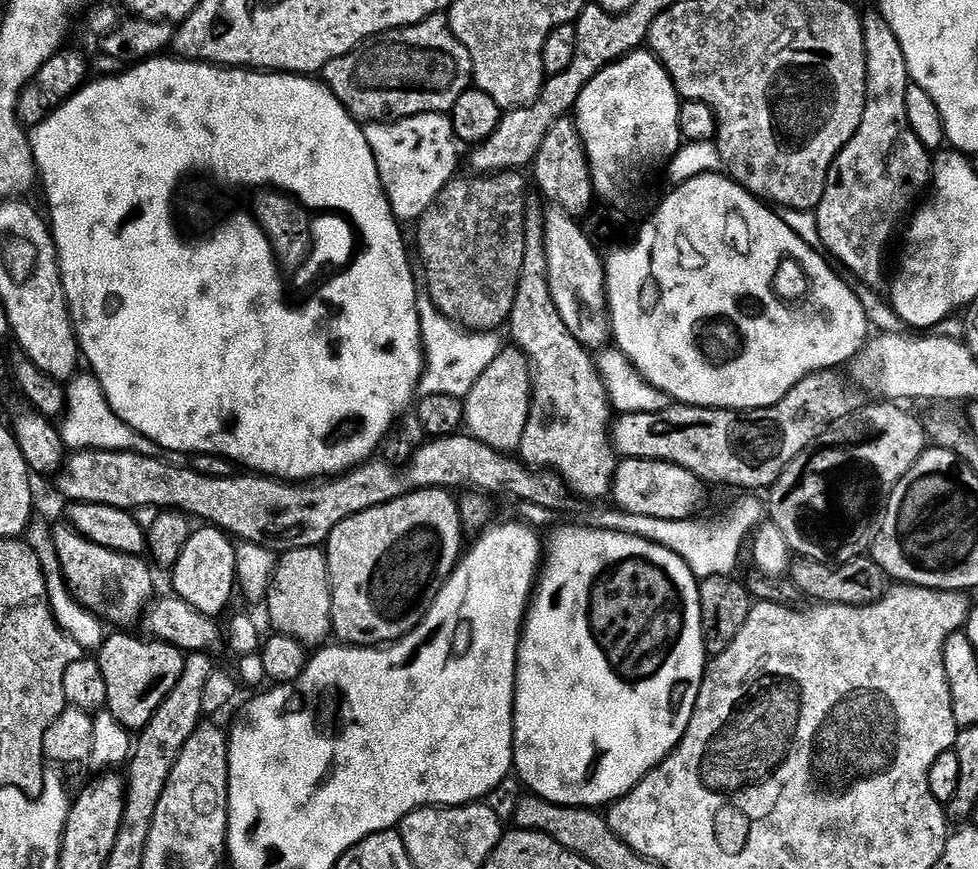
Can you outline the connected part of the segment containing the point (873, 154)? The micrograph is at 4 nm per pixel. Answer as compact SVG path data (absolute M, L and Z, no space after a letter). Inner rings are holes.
M872 10L868 13L865 11L862 21L866 50L866 78L868 79L868 97L862 122L854 138L850 138L848 145L836 155L836 160L828 171L828 181L826 190L822 194L822 202L814 211L820 244L828 247L827 255L837 265L845 264L866 287L876 288L884 280L884 255L888 252L888 243L895 238L896 231L898 236L902 225L917 207L918 201L929 191L934 160L929 149L924 148L922 142L918 142L914 130L910 130L908 125L906 90L910 81L906 54L902 54L902 46L898 46L898 38L879 11Z

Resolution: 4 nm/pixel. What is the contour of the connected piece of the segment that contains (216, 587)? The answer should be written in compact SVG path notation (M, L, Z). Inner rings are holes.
M200 526L193 531L190 542L186 542L186 550L182 550L182 558L178 558L175 568L171 569L171 591L180 596L194 610L213 618L232 600L232 591L238 588L236 578L236 544L227 532L221 532L211 526Z

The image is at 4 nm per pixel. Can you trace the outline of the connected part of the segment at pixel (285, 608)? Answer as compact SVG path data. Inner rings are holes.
M299 548L283 553L268 587L267 604L268 620L272 623L273 633L294 638L308 650L327 645L333 630L332 587L325 549Z

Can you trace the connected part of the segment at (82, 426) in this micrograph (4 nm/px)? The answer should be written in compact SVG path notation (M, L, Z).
M91 374L73 376L67 381L66 391L67 404L58 420L60 437L65 449L78 452L137 452L146 458L158 458L158 462L166 462L170 466L189 467L189 453L168 452L162 446L150 442L150 438L138 434L122 418L118 418L95 376Z

